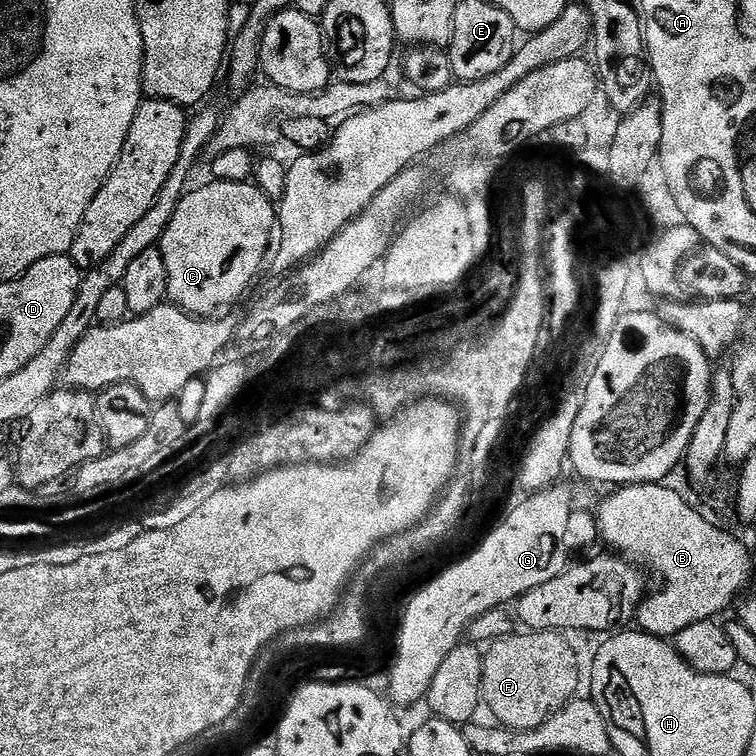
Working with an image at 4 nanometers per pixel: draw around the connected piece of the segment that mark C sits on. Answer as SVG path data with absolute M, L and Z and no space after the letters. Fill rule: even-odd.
M216 180L204 184L201 188L193 187L185 191L184 197L170 218L164 236L158 245L162 258L166 262L168 279L168 300L189 316L212 318L223 308L236 304L244 296L244 291L256 280L260 267L264 264L264 251L268 248L268 239L273 239L274 229L278 224L278 212L273 201L252 182L226 182Z

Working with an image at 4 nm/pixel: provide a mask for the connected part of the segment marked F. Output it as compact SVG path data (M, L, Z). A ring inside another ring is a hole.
M519 632L495 640L483 662L481 703L492 711L497 725L513 732L542 726L555 712L577 697L580 686L578 656L560 632Z

